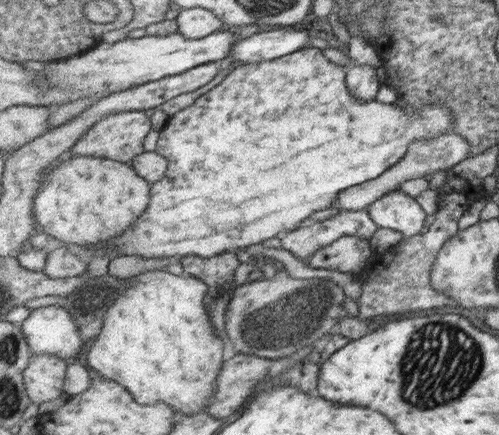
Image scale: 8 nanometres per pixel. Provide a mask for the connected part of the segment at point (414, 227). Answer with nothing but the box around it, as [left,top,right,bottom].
[367,189,431,242]

